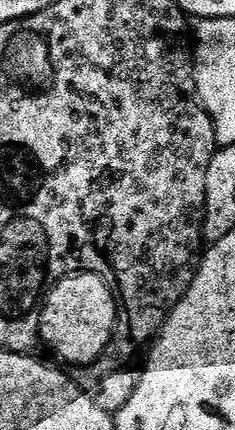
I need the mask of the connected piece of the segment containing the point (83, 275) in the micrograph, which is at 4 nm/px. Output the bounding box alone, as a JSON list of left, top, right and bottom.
[38,271,119,365]

